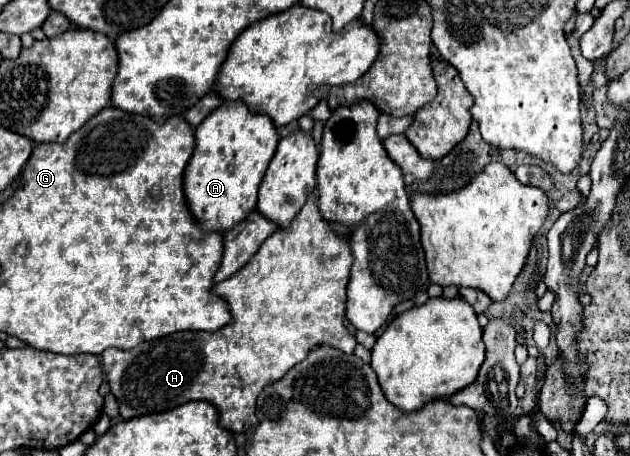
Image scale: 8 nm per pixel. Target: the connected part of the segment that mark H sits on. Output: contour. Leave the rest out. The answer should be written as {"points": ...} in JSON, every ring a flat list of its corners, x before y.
{"points":[[310,194,306,204,302,206,302,210,296,214,296,218,286,226,286,228,278,228,270,238,266,238,260,246,260,250,254,254,254,258,242,268,238,270,234,276,230,276,228,280,224,282,218,282,214,286,214,294,222,296,228,304,230,304,230,312,232,312,232,322,228,326,224,326,222,330,218,332,178,332,178,334,170,334,170,336,164,336,164,338,158,338,158,340,152,340,152,342,146,342,146,344,138,344,136,348,132,350,118,350,118,348,108,348,102,352,102,364,104,364,104,372,106,372,106,378,108,378,108,384,110,384,110,390,112,394,116,396,118,404,120,404,120,414,122,418,134,418,134,416,142,416,142,414,156,414,156,412,166,412,166,410,172,410,184,402,190,402,190,400,206,400,206,402,212,402,218,412,220,412,220,424,232,432,246,432,248,428,254,428,258,424,258,418,256,418,256,400,260,396,260,392,268,386,268,384,274,384,278,382,292,366,296,366,298,362,302,362,316,346,332,346,332,348,338,348,346,354,352,354,354,348,356,348,356,338,350,334,350,330,344,326,344,320,346,320,346,286,348,286,348,280,350,280,350,268,352,268,352,262,354,262,354,256,352,256,352,250,350,250,350,238,346,234,336,234,330,224,322,218,320,210,318,210,318,196,316,194]]}

